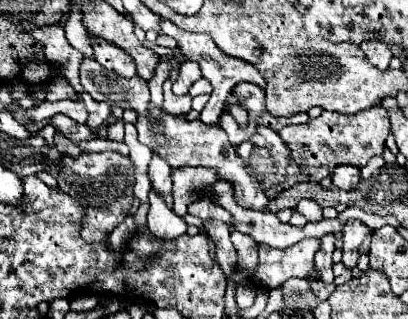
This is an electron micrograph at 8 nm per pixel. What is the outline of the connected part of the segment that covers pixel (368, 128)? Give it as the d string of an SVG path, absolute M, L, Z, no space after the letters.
M373 106L367 110L361 110L357 114L339 114L339 112L321 112L319 118L309 120L307 124L299 126L287 126L279 132L281 140L289 146L291 152L291 164L281 184L269 188L265 196L271 200L279 192L289 190L295 182L301 182L303 178L297 178L297 162L301 162L301 170L305 170L305 180L321 182L321 178L331 176L333 170L341 164L351 164L357 168L363 168L371 156L377 156L385 148L385 138L389 134L389 114L383 110L383 106Z

